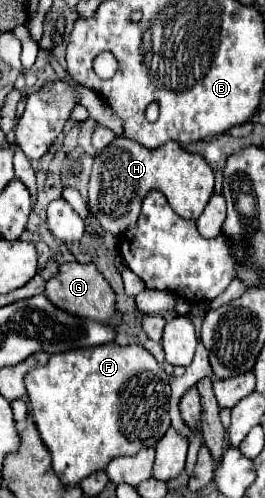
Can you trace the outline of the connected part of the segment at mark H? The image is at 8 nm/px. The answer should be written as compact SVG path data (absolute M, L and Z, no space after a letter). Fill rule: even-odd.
M116 137L94 157L88 183L88 207L104 231L122 235L134 229L142 199L152 189L162 191L170 207L180 217L196 221L202 215L208 199L212 197L214 173L198 153L184 151L176 141L168 141L162 147L148 149L140 143L134 143L134 139Z

